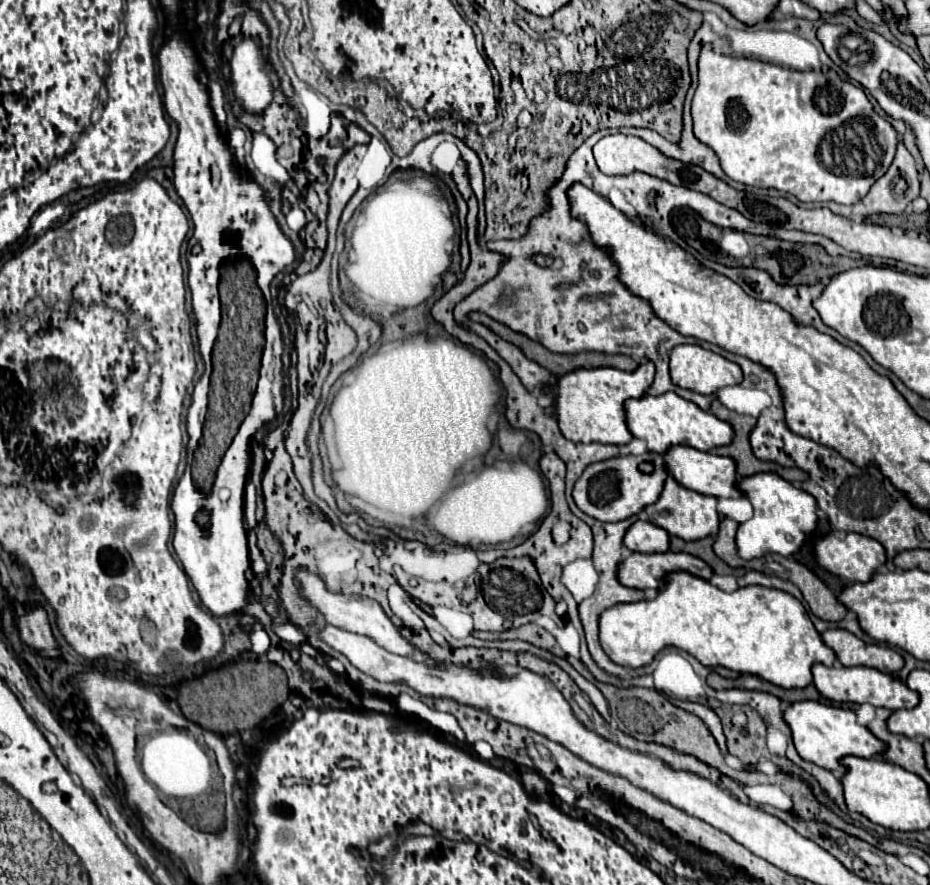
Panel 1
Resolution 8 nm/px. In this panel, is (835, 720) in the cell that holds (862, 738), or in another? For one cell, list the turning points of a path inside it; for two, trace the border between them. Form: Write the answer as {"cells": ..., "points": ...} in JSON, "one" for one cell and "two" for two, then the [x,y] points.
{"cells":"one","points":[[850,729]]}

